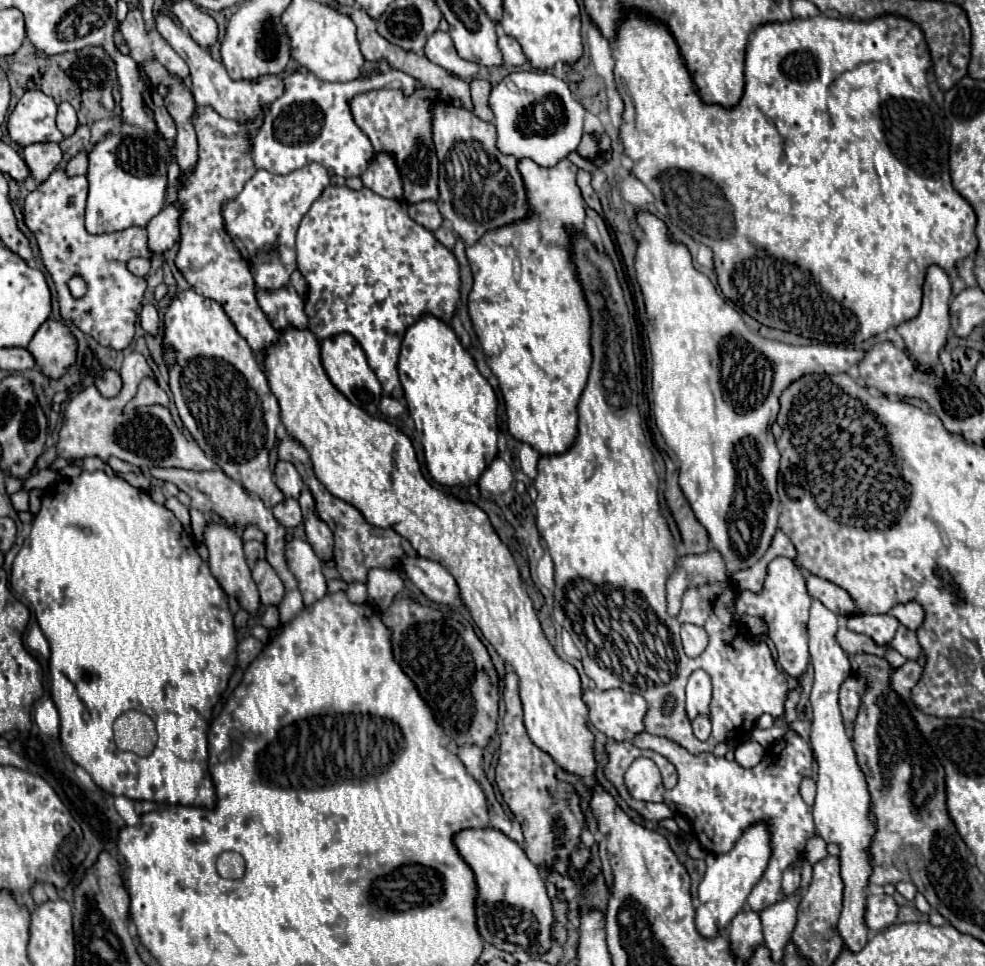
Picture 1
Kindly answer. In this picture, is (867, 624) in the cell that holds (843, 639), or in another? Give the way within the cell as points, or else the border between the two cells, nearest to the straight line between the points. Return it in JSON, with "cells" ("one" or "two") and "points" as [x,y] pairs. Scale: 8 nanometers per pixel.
{"cells":"two","points":[[842,624],[847,629],[855,631],[855,633],[867,635],[867,637],[873,639],[875,645],[887,647]]}

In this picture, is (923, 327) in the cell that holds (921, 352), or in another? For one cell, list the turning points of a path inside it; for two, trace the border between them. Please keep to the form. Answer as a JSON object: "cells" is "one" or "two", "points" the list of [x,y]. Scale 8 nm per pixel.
{"cells":"one","points":[[921,340]]}

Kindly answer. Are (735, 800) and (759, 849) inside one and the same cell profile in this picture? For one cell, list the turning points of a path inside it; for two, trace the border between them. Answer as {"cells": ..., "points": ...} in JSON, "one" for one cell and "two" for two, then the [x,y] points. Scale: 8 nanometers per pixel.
{"cells":"two","points":[[733,847],[751,825],[767,821]]}

